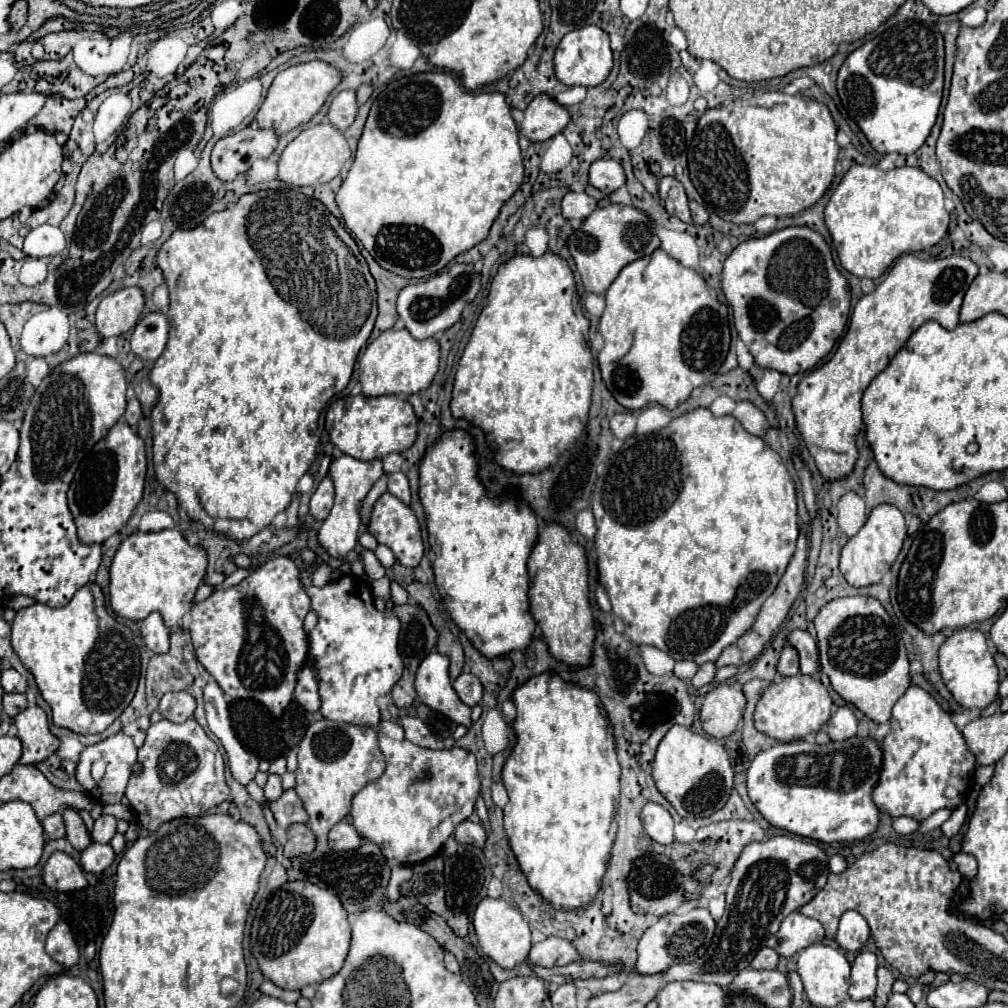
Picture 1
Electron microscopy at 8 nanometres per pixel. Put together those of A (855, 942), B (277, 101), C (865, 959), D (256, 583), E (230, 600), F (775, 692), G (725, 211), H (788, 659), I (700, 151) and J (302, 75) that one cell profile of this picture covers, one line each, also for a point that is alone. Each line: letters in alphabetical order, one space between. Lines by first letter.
A
B J
C
D E
F
G I
H

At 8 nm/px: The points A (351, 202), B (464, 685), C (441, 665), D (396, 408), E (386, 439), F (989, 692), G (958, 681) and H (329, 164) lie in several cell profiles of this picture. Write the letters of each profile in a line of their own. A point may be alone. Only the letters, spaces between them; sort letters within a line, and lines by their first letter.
A
B
C
D E
F G
H

